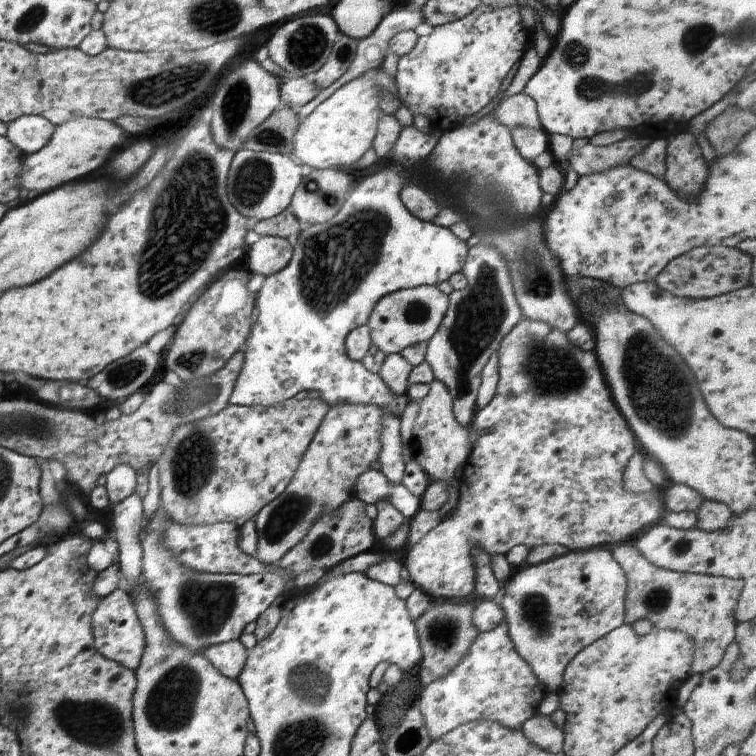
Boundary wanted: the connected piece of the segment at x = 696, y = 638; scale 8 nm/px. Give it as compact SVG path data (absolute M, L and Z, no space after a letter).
M629 542L620 543L611 552L620 568L624 571L627 578L627 591L625 596L625 616L624 622L631 625L639 620L648 620L655 630L680 630L692 638L694 646L694 660L690 666L690 676L693 674L704 674L714 666L720 664L724 658L726 648L734 642L736 638L735 610L743 589L745 579L731 579L723 576L710 576L700 573L681 573L673 570L666 570L659 566L654 566L648 562L640 550L636 550L634 545Z

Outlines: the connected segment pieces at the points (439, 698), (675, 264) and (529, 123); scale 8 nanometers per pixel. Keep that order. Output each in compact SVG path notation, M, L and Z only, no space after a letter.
M504 619L494 630L480 632L468 654L444 678L425 686L414 706L420 710L434 741L466 722L492 720L510 730L521 730L524 722L538 712L539 703L549 692L534 676L528 662L516 652Z
M724 245L694 247L666 264L653 281L672 296L692 300L706 299L750 286L752 261L752 256L742 254L737 247Z
M524 92L506 97L488 114L494 116L509 131L518 128L518 126L544 131L544 126L537 113L536 102Z

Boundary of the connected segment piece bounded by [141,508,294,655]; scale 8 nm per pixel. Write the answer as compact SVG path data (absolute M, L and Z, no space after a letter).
M160 508L152 514L150 522L143 526L141 540L143 584L156 600L156 614L164 624L164 630L174 642L188 648L194 654L206 654L210 646L238 640L246 624L256 620L276 598L282 595L284 584L294 579L292 574L219 574L186 570L176 554L162 544L164 530L170 516Z

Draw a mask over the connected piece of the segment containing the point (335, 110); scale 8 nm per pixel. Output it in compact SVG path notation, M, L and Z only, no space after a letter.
M381 67L341 86L300 121L300 126L293 136L292 157L301 165L308 164L314 169L352 166L373 147L382 113L379 106L380 94L390 92L396 95L396 85L395 78L390 78Z

